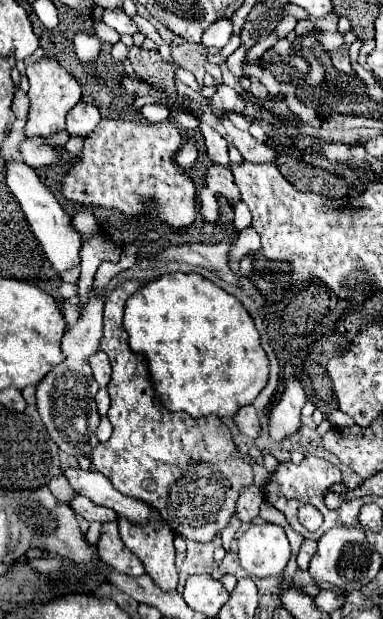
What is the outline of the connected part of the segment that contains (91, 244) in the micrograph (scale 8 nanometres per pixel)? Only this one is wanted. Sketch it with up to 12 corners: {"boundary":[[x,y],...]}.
{"boundary":[[102,235],[80,249],[78,307],[86,301],[98,265],[118,263],[120,249]]}

